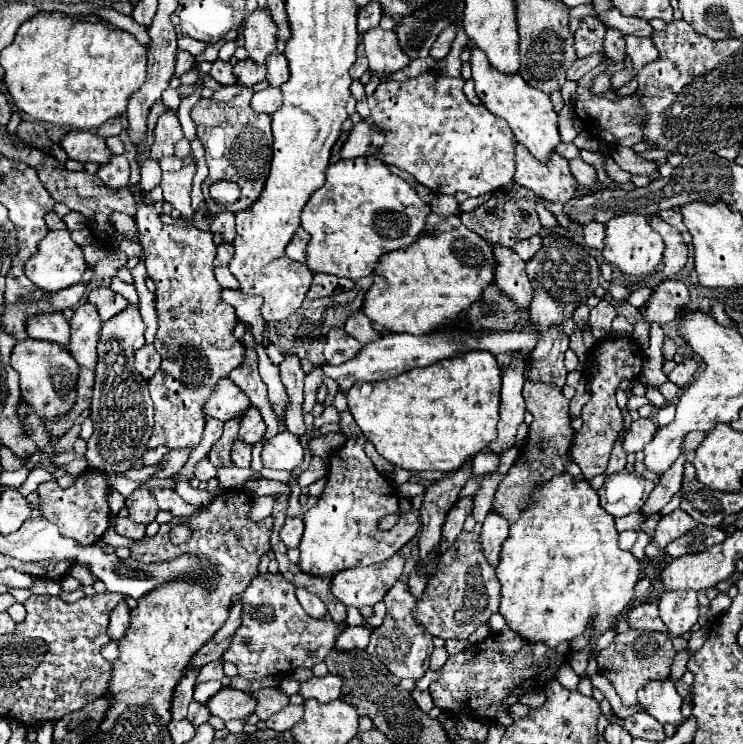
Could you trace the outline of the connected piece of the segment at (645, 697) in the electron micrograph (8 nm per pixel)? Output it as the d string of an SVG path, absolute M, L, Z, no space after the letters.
M669 679L645 685L639 693L639 703L643 705L645 713L655 717L661 725L673 723L675 727L679 727L683 723L681 697Z

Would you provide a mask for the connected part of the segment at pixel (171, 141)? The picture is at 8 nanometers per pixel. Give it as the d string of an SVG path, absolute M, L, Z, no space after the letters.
M171 111L163 113L155 125L153 135L155 135L155 141L151 145L151 159L161 161L163 157L175 155L175 143L183 139L183 131L177 115Z

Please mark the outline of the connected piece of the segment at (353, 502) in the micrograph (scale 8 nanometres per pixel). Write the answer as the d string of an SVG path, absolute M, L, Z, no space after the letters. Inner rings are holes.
M365 437L347 439L347 443L331 455L327 487L323 489L319 503L303 513L305 533L299 545L299 567L309 575L333 577L343 569L381 563L395 555L419 531L417 515L399 509L395 489L365 455L363 443ZM389 513L399 513L399 523L391 531L381 531L377 523Z

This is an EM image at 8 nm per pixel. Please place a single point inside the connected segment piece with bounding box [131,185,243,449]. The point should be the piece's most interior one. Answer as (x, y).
(194, 336)

